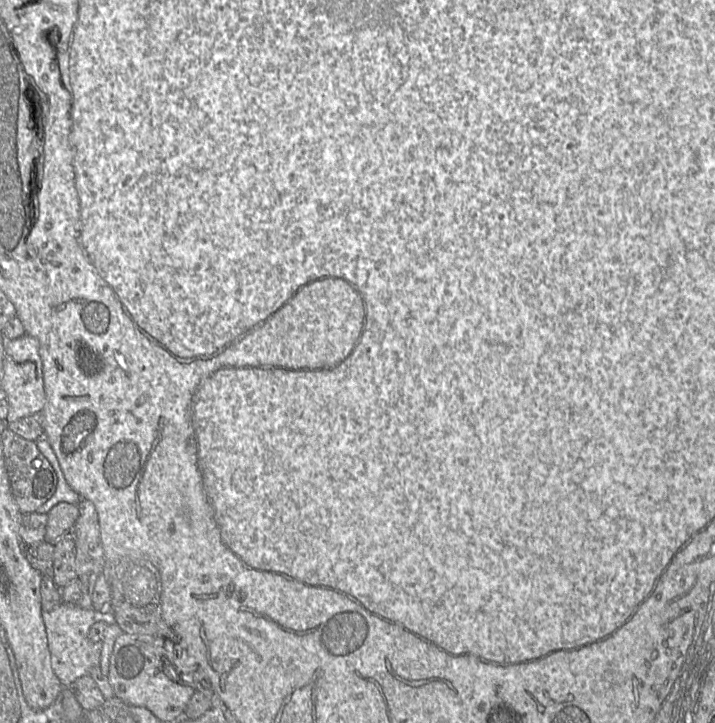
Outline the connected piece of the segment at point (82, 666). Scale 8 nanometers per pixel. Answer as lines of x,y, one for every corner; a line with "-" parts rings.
61,603
50,611
42,610
42,618
51,655
51,667
64,687
69,687
76,679
89,675
93,667
100,666
102,641
91,641
88,633
90,627
96,622
103,621
108,625
117,623
109,607
95,610
85,609
77,604

